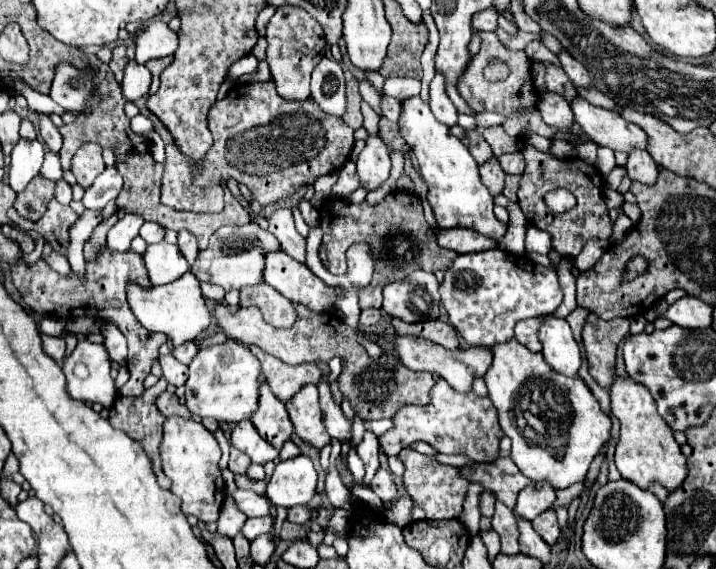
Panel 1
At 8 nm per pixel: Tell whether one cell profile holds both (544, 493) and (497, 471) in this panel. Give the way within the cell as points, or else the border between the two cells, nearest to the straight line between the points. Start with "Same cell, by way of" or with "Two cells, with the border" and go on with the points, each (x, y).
Two cells, with the border (513, 509), (513, 507), (516, 505), (518, 494), (520, 494), (520, 492), (524, 490), (526, 486), (530, 486), (530, 484), (533, 483)

